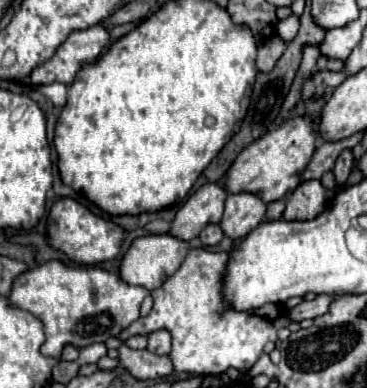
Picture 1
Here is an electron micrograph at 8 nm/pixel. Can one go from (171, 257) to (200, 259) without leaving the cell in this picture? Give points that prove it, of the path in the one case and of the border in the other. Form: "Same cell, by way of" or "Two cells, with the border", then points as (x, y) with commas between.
Two cells, with the border (150, 295), (153, 290), (160, 288), (167, 278), (175, 274), (183, 260), (187, 257), (192, 245)

